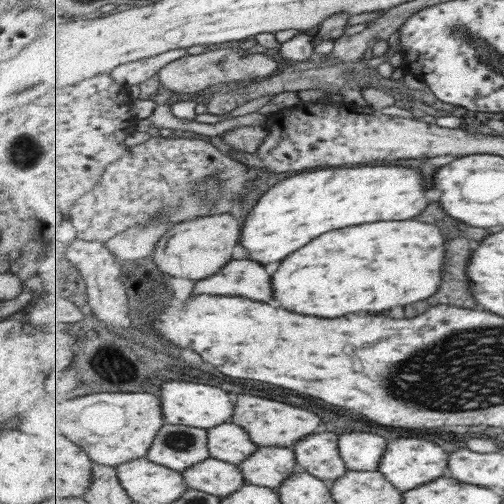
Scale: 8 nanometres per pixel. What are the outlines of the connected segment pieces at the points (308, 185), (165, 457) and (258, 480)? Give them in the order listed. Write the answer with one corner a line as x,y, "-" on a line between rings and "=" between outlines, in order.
356,165
335,166
325,169
297,173
279,181
263,194
259,204
245,220
245,228
241,234
241,246
251,254
251,260
269,264
279,262
285,256
293,254
295,250
303,248
311,240
319,238
321,234
345,226
357,226
365,222
379,222
379,220
409,220
421,214
427,208
425,198
425,178
413,168
397,168
395,165
=
165,425
157,434
146,458
182,474
187,468
211,458
208,430
185,425
=
277,446
259,447
238,466
247,482
276,490
299,470
294,450

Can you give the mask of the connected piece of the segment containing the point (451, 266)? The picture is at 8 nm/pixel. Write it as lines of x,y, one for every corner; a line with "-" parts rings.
453,238
447,242
447,256
445,256
445,268
443,268
443,282
437,294
433,294
427,300
407,304
407,318
419,316
427,312
431,306
437,304
451,304
461,308
474,308
475,302
469,290
469,280
465,278
465,268
471,258
471,242
467,238

